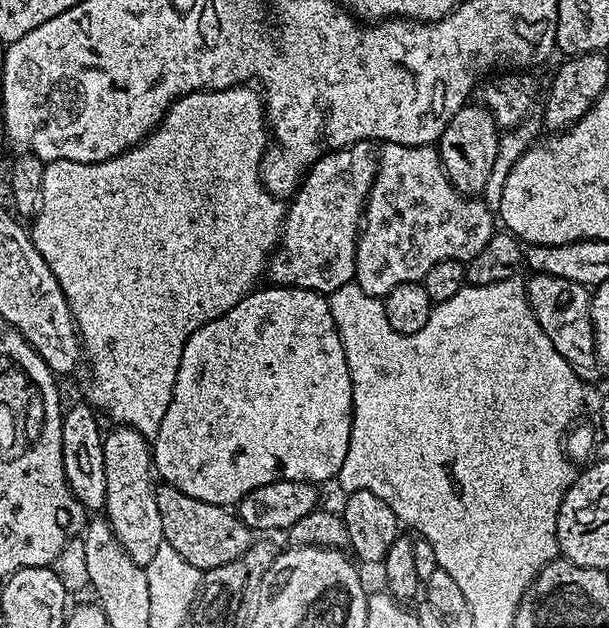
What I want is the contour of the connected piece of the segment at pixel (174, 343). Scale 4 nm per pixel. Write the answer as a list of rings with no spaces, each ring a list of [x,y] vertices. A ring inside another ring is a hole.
[[[236,86],[225,88],[221,92],[190,92],[183,97],[181,107],[183,116],[168,115],[162,121],[161,133],[163,137],[152,134],[142,141],[134,150],[128,151],[125,158],[118,161],[119,172],[115,172],[115,164],[82,164],[72,160],[53,160],[43,165],[43,189],[41,190],[41,210],[33,218],[35,225],[30,225],[31,240],[37,246],[41,258],[53,270],[53,278],[61,286],[65,298],[71,307],[75,325],[79,327],[79,334],[83,341],[86,359],[91,359],[91,376],[95,379],[95,388],[87,392],[86,399],[92,408],[98,410],[104,417],[115,420],[116,425],[137,430],[142,436],[153,438],[157,430],[161,430],[161,418],[165,418],[165,410],[169,410],[169,402],[173,398],[173,386],[177,382],[177,370],[181,366],[183,344],[203,324],[224,316],[236,302],[243,299],[256,287],[255,279],[264,275],[269,263],[269,250],[274,249],[277,237],[283,231],[285,219],[285,204],[268,192],[259,176],[259,167],[263,161],[263,154],[269,147],[269,121],[265,115],[265,104],[260,93],[254,92],[251,86]],[[175,147],[175,177],[172,180],[162,180],[155,176],[152,180],[123,180],[123,176],[131,176],[140,172],[147,176],[151,172],[151,160],[159,164],[166,154],[167,148]],[[187,203],[199,208],[199,220],[203,224],[195,224],[190,228],[191,208]]]

